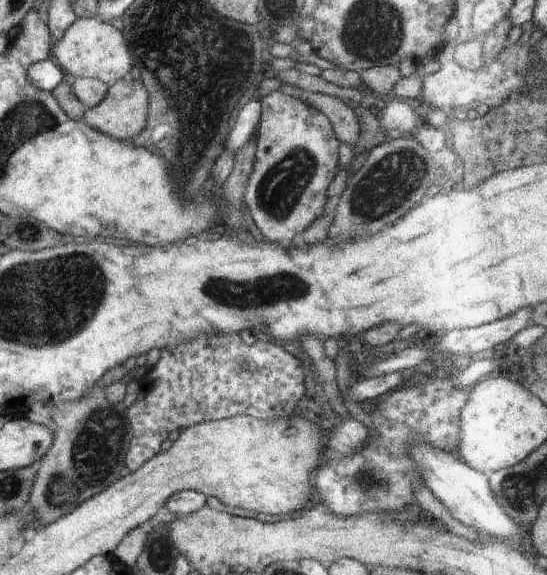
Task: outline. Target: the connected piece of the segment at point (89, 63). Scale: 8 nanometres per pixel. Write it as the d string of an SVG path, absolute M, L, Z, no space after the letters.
M77 18L63 33L58 42L53 40L51 59L69 80L81 77L98 79L111 86L115 81L130 75L130 55L124 43L124 31L118 30L108 21L97 18Z

